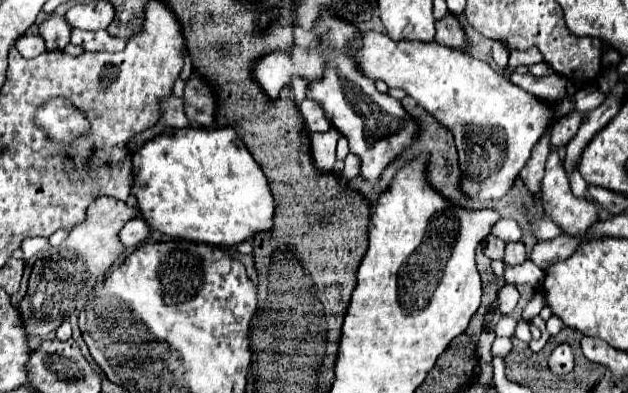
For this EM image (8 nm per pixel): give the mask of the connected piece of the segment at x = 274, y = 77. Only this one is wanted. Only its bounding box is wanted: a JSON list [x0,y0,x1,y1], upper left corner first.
[254,47,326,99]

